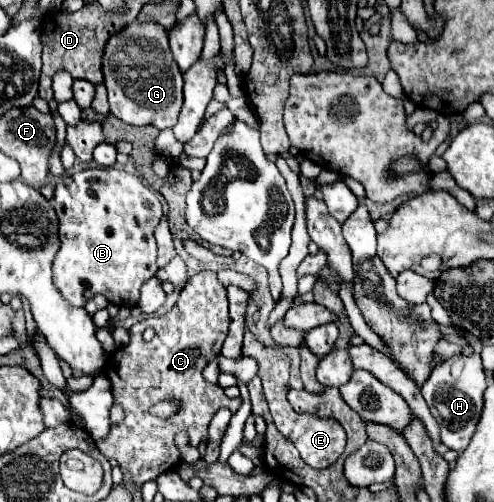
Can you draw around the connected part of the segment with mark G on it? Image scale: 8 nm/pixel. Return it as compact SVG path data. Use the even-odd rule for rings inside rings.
M135 19L119 33L113 33L103 49L101 71L109 93L111 115L119 121L143 121L159 129L177 123L183 105L183 77L171 55L167 31L159 23Z

